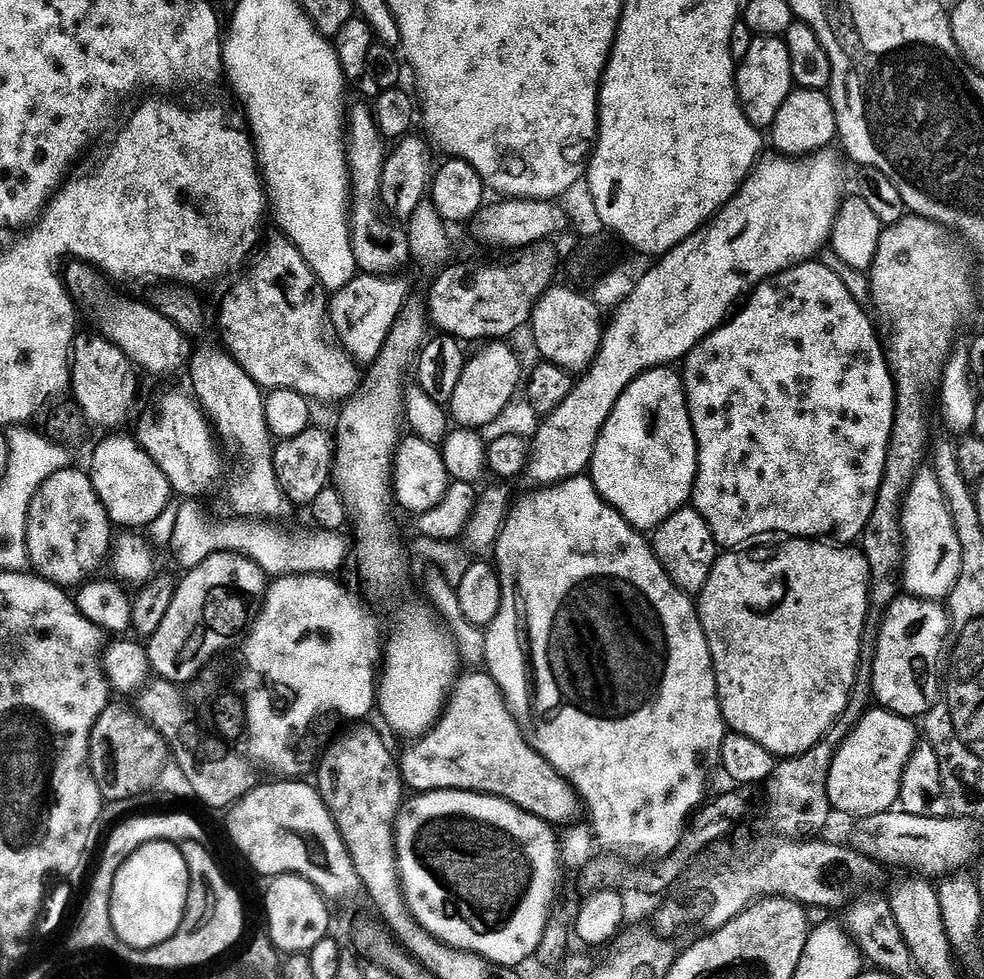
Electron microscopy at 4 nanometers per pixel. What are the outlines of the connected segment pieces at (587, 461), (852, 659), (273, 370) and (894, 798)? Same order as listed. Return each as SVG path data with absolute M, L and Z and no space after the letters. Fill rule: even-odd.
M767 160L762 164L762 168L768 171L765 176L749 178L740 187L738 195L713 216L705 227L659 257L638 282L634 292L611 313L612 321L607 321L598 354L583 375L573 383L566 402L562 402L558 410L539 421L540 429L536 437L530 440L526 476L536 483L533 485L551 486L585 475L592 463L600 432L606 426L618 398L622 398L625 390L642 373L683 361L700 341L729 319L737 293L745 289L748 282L757 281L758 277L775 272L776 269L784 272L797 262L807 261L831 241L836 210L842 202L841 196L836 194L835 174L824 164L804 162L801 168L795 168L792 162L775 164Z
M792 544L792 548L784 548L780 551L780 556L776 556L776 560L772 560L767 566L731 556L729 560L724 560L724 564L715 564L712 567L706 586L698 593L698 611L716 671L716 693L720 699L720 709L725 725L732 732L754 738L754 742L766 746L766 750L770 750L770 754L777 758L800 756L811 750L819 740L827 737L836 719L846 710L852 696L852 687L856 684L856 672L860 669L860 647L864 644L864 628L868 625L871 583L872 571L868 559L856 546L841 554L828 548L812 548L812 544Z
M283 242L276 253L260 266L256 284L232 294L220 312L220 328L224 331L227 351L243 367L261 389L294 390L311 401L339 405L353 399L362 385L362 368L344 349L330 319L330 296L320 284L314 270L291 242Z
M873 707L850 731L836 749L830 766L828 797L833 809L846 811L857 818L869 818L897 807L906 762L918 743L918 728L911 719Z

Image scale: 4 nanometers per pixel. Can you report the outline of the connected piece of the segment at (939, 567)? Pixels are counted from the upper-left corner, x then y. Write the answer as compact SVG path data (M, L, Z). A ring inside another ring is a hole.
M931 470L917 471L904 495L904 503L900 509L900 531L904 545L904 559L902 561L902 588L907 595L917 596L920 600L943 601L951 596L952 587L960 578L960 567L964 551L958 542L956 527L944 501L942 490L938 486L938 478Z

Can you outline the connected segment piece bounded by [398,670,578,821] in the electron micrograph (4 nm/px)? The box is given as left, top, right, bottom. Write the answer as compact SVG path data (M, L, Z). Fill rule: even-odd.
M468 670L468 673L464 677L457 679L452 684L450 689L450 695L447 697L443 712L440 715L439 720L433 725L428 732L420 736L419 738L413 739L412 744L404 752L404 757L399 757L398 763L400 765L400 773L403 776L403 783L407 785L413 793L419 794L422 792L447 792L449 790L455 790L457 792L483 792L486 796L497 796L503 800L509 800L514 806L518 806L522 810L526 810L530 814L534 814L538 818L544 819L546 816L567 816L570 821L577 815L578 810L578 797L572 790L572 785L564 779L563 776L558 775L554 770L554 766L550 764L544 753L537 750L535 747L532 748L528 745L528 740L524 737L521 721L517 720L512 715L512 711L508 709L508 703L504 701L504 695L502 690L498 686L498 682L494 682L494 678L487 670L480 670L480 672L472 672L476 670ZM552 780L556 780L556 784L560 784L560 788L564 788L564 800L568 800L568 804L560 804L560 812L552 812L552 796L544 796L544 792L552 792L552 788L548 788L548 784L552 784Z

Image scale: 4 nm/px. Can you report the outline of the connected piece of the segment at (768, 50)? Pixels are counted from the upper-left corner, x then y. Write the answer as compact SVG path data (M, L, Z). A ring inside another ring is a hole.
M758 36L750 42L750 50L738 61L736 69L736 99L739 100L746 118L761 130L771 129L782 102L794 91L790 70L790 50L787 39L778 36Z

